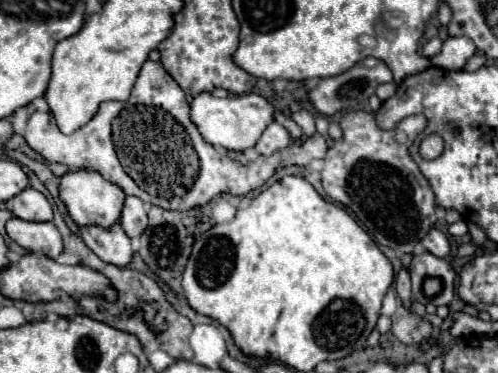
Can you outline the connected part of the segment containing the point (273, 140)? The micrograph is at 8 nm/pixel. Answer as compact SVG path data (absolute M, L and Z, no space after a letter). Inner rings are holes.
M271 123L267 125L267 129L261 133L259 141L255 143L255 151L261 155L271 155L277 149L283 149L289 145L289 133L285 127L281 127L279 123Z

